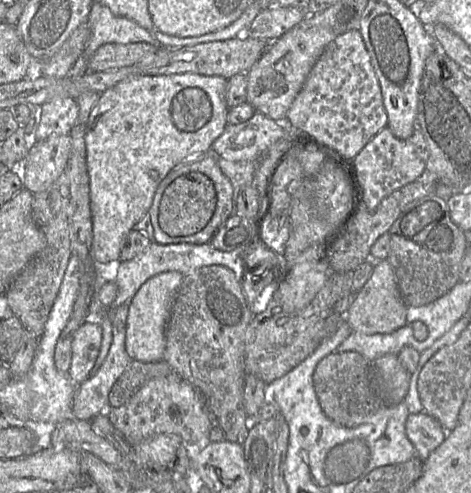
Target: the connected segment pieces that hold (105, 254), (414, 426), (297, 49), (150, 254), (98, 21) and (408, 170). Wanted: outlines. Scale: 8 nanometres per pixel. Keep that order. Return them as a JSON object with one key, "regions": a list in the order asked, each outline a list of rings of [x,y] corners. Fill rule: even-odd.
{"regions":[[[[195,73],[134,75],[100,93],[89,114],[84,136],[94,262],[118,260],[123,239],[148,212],[160,182],[170,170],[186,158],[211,151],[213,142],[228,125],[227,84],[228,79],[224,77]]],[[[424,412],[410,413],[405,429],[408,439],[415,448],[415,456],[422,461],[445,440],[447,435],[439,421]]],[[[294,26],[272,41],[264,54],[246,73],[247,103],[277,122],[286,122],[286,115],[295,97],[304,85],[311,69],[325,47],[336,37],[323,27],[302,28]]],[[[155,241],[151,242],[148,248],[141,255],[132,260],[120,263],[118,274],[115,281],[113,281],[117,285],[118,293],[109,309],[115,309],[125,304],[129,305],[139,288],[148,279],[167,271],[177,271],[182,275],[186,275],[203,266],[221,265],[228,267],[238,275],[238,277],[240,277],[244,272],[242,266],[242,263],[244,262],[244,249],[245,248],[237,248],[232,251],[221,251],[214,248],[210,243],[158,244]]],[[[96,1],[91,6],[87,24],[90,35],[84,48],[86,62],[103,44],[154,42],[151,31],[130,19],[115,16],[107,6]]],[[[417,122],[414,133],[406,140],[395,137],[388,127],[383,128],[353,158],[363,188],[363,207],[373,211],[393,191],[416,181],[425,170],[428,157],[426,140]]]]}

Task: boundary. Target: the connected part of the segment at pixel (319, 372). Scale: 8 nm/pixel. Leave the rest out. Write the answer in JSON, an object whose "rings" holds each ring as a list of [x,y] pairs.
{"rings":[[[334,351],[317,364],[313,374],[316,395],[323,412],[335,424],[354,428],[368,423],[378,409],[387,407],[374,391],[372,362],[355,351]]]}

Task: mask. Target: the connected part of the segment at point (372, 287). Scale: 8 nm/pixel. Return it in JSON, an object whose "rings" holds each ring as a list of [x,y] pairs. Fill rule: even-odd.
{"rings":[[[387,259],[374,260],[373,272],[354,298],[345,315],[353,332],[364,334],[391,333],[405,325],[407,305],[401,299],[394,270]]]}

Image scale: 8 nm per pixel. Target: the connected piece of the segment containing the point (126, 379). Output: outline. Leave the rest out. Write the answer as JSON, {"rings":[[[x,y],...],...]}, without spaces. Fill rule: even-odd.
{"rings":[[[132,360],[109,393],[109,408],[124,405],[149,381],[173,373],[176,372],[163,360],[150,363]]]}

